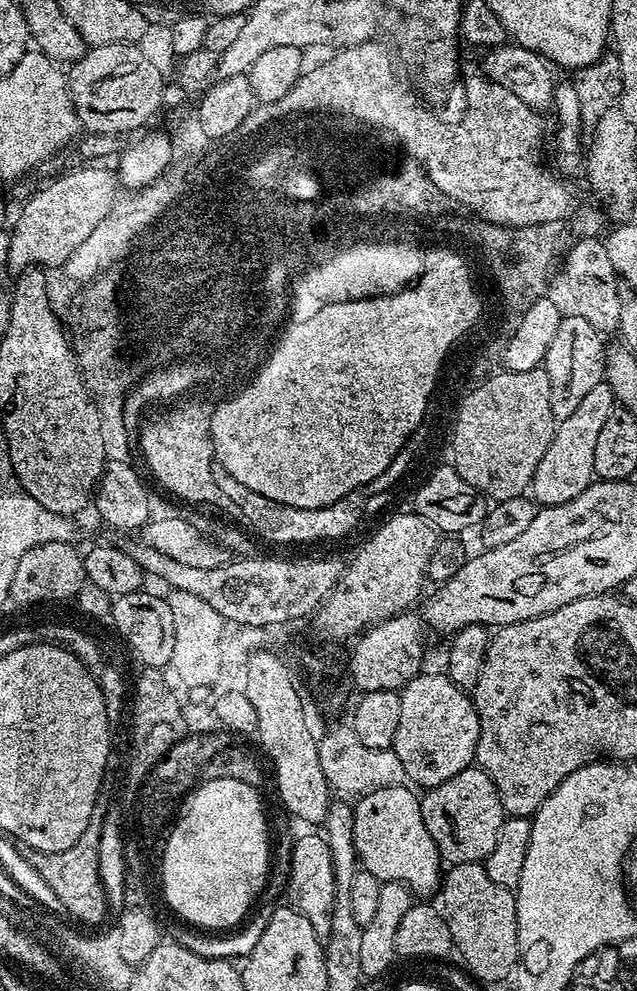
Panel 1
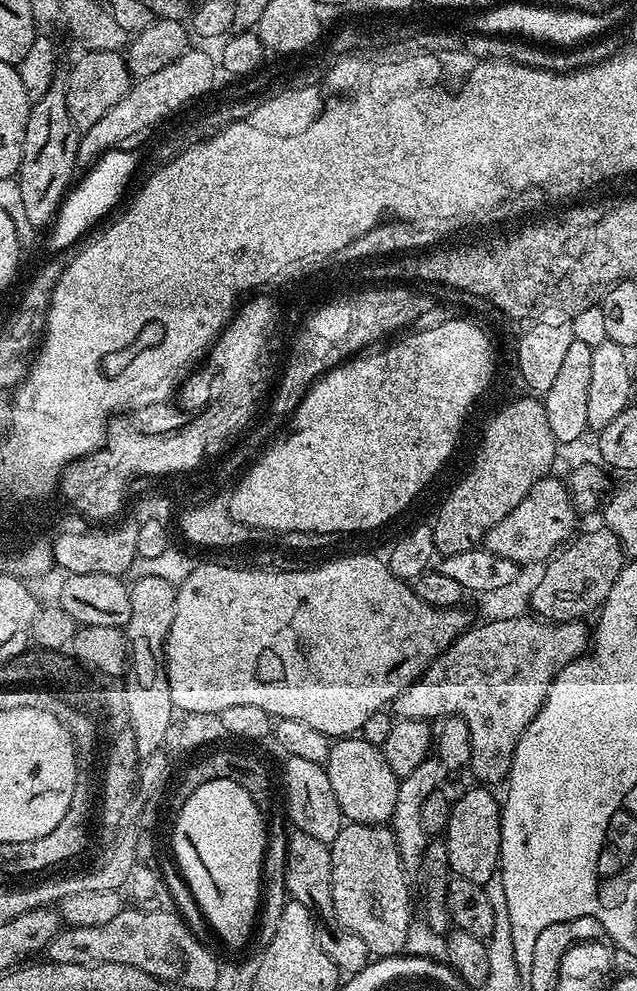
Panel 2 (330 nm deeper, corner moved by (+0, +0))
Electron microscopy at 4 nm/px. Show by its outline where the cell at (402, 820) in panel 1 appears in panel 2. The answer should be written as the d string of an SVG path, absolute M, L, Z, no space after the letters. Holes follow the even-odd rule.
M353 734L337 739L332 745L326 765L334 798L342 810L345 821L354 824L387 825L394 814L394 802L398 802L400 777L390 770L381 745L366 742L363 735Z

